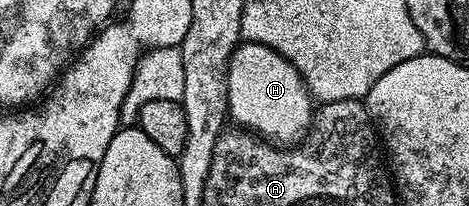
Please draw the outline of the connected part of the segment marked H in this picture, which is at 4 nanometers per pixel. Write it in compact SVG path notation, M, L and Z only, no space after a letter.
M242 42L230 55L226 75L226 106L231 121L270 142L286 146L303 139L316 111L306 81L275 48L257 42Z

